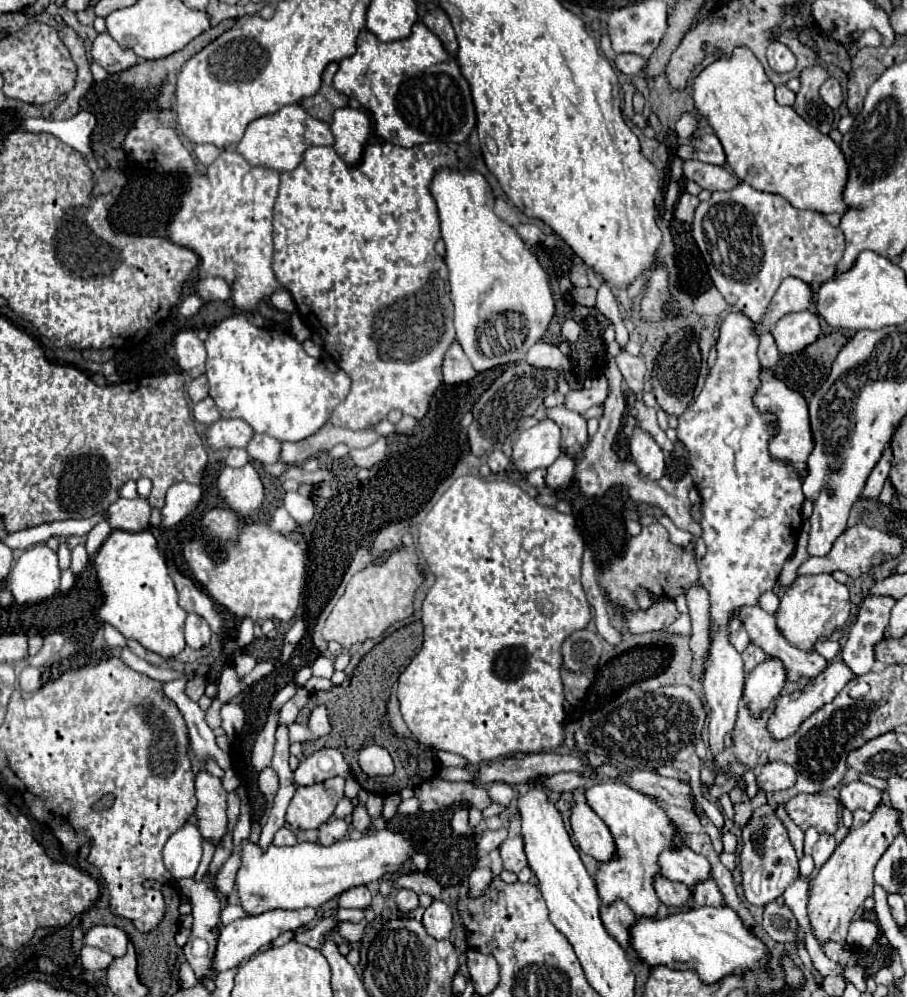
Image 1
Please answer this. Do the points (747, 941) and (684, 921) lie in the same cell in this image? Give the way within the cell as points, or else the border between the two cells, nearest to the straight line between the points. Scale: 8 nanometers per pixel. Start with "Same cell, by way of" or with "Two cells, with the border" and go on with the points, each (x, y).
Same cell, by way of (718, 921), (706, 921)

